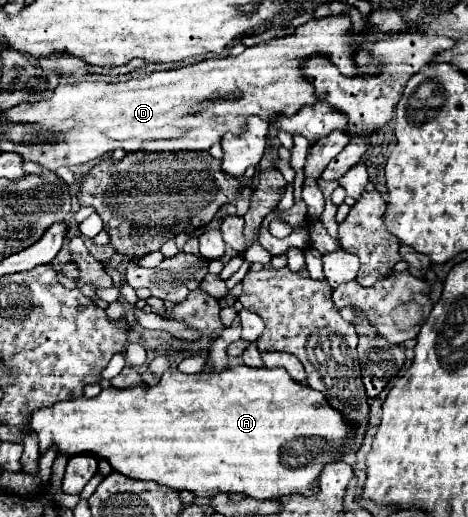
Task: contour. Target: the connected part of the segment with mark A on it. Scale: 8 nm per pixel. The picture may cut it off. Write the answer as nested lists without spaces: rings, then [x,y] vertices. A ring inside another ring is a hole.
[[[170,367],[154,387],[134,389],[102,389],[94,399],[78,397],[72,401],[56,403],[48,409],[32,413],[28,433],[36,433],[40,439],[40,455],[56,445],[58,455],[96,455],[106,459],[110,467],[130,479],[154,481],[158,485],[190,491],[196,497],[214,497],[216,493],[242,493],[254,499],[278,499],[284,495],[300,493],[314,495],[318,485],[320,467],[288,467],[280,451],[288,441],[318,437],[324,441],[342,441],[348,433],[348,423],[334,411],[324,395],[304,387],[290,379],[284,369],[252,369],[252,367],[228,367],[220,373],[186,375],[176,367]]]

